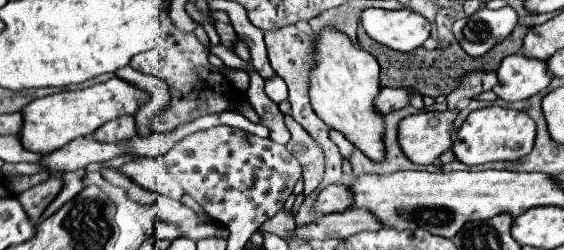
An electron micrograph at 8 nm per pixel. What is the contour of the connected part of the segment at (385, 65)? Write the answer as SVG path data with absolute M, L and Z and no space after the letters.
M358 27L358 47L372 53L378 63L380 63L380 85L382 87L418 87L418 91L422 95L430 95L430 97L438 97L438 95L450 95L452 89L456 89L458 79L462 75L468 75L470 71L496 71L502 63L504 57L520 53L522 49L522 41L526 37L526 27L516 27L508 39L504 39L502 43L498 43L492 51L488 51L482 57L470 57L462 47L458 47L458 43L448 45L446 49L434 49L434 51L426 51L424 47L418 47L410 53L398 53L394 49L388 49L376 41L372 41L362 27Z

